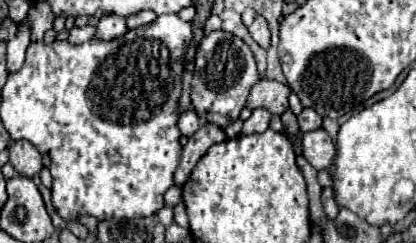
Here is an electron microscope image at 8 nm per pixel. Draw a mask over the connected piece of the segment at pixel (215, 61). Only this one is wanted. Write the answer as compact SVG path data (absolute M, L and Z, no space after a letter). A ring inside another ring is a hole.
M224 30L210 32L202 38L202 42L198 44L198 52L196 52L196 68L194 68L192 92L190 92L192 106L202 120L208 120L210 108L214 106L214 102L218 98L234 100L236 102L234 108L224 118L226 120L224 126L228 126L228 120L236 120L240 110L246 106L246 96L258 80L260 80L260 76L258 76L258 70L256 70L256 60L252 56L252 50L240 38L236 38L236 36L232 36Z

